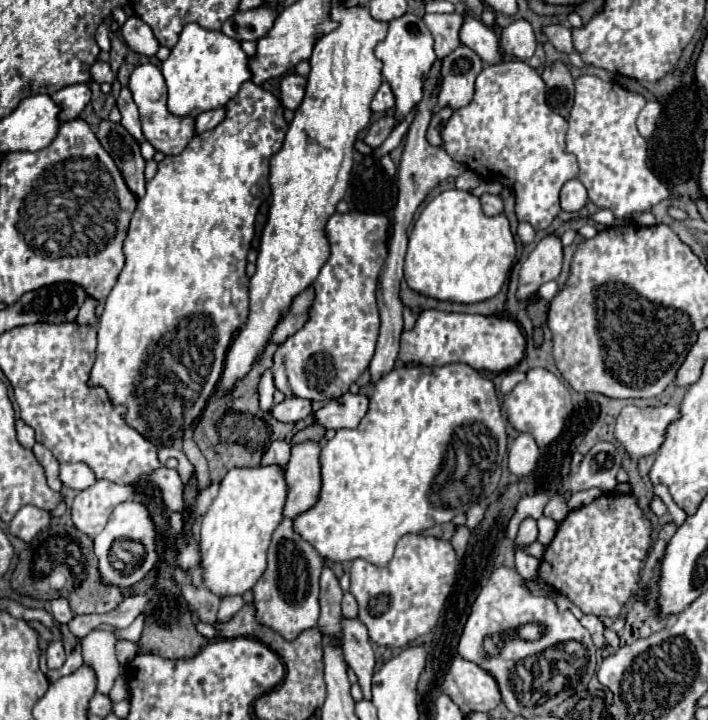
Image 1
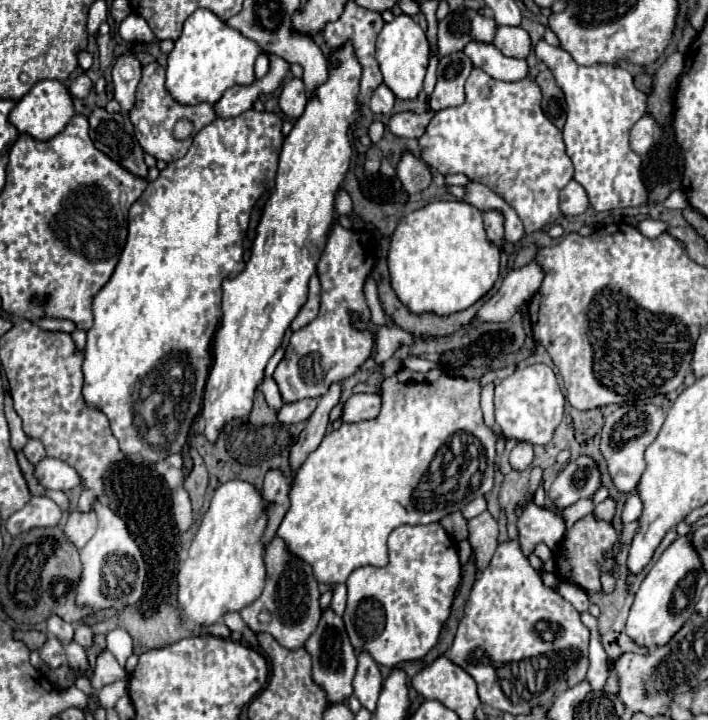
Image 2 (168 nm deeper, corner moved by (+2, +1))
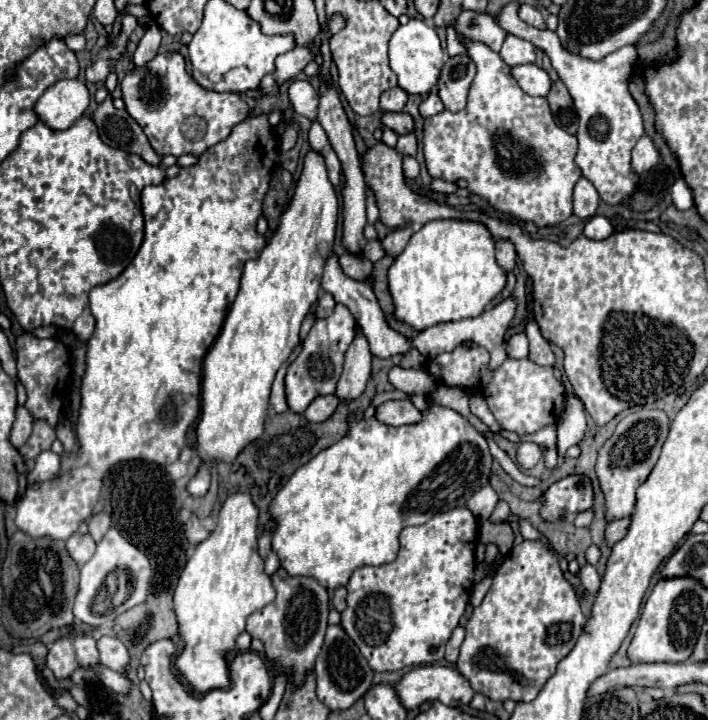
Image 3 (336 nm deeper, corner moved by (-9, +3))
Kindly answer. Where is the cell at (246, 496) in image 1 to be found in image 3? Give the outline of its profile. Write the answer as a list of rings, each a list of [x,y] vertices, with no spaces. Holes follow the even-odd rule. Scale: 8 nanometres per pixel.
[[[230,495],[218,515],[214,533],[202,541],[184,565],[174,591],[174,613],[182,649],[174,659],[180,675],[196,693],[228,687],[228,653],[236,649],[236,637],[244,631],[248,615],[272,603],[276,591],[264,573],[258,555],[258,509],[250,495]]]

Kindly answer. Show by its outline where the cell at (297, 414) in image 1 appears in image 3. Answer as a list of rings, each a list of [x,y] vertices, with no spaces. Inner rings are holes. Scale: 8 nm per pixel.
[[[336,395],[316,397],[316,399],[308,405],[308,409],[304,411],[304,417],[306,417],[308,421],[312,421],[312,423],[322,423],[322,421],[326,421],[326,419],[332,417],[332,413],[336,411],[338,403],[340,403],[340,399],[338,399]]]

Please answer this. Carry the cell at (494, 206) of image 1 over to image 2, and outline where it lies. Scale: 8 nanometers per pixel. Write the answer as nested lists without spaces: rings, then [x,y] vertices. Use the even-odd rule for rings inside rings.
[[[483,211],[483,221],[485,221],[485,229],[487,229],[487,235],[493,243],[501,245],[505,243],[505,237],[503,237],[503,213],[501,211]]]

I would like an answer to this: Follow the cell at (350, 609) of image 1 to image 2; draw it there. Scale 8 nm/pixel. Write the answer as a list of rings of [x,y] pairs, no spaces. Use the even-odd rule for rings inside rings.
[[[339,583],[339,585],[335,585],[335,589],[333,589],[331,609],[333,609],[337,615],[341,615],[341,613],[345,611],[345,605],[347,605],[347,587],[345,587],[345,583]]]

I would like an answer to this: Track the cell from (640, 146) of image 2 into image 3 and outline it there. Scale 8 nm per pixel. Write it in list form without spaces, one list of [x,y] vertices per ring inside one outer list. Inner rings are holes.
[[[644,135],[632,149],[632,171],[636,175],[642,175],[642,173],[650,171],[658,163],[658,159],[660,159],[660,155],[658,155],[654,143]]]

